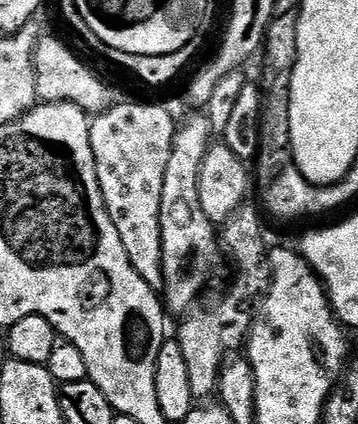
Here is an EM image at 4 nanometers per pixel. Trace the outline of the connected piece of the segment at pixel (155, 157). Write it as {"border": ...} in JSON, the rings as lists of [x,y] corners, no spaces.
{"border":[[[113,103],[111,108],[104,109],[91,121],[90,146],[94,150],[94,162],[98,170],[98,186],[102,190],[102,198],[106,202],[106,210],[110,214],[110,222],[118,229],[118,238],[122,238],[122,246],[126,250],[126,258],[130,258],[130,266],[138,270],[138,278],[146,282],[146,286],[160,290],[164,287],[162,274],[162,230],[160,229],[160,211],[162,210],[162,178],[166,178],[166,162],[170,162],[172,153],[172,140],[176,137],[177,121],[172,121],[172,116],[160,104],[120,104]]]}

